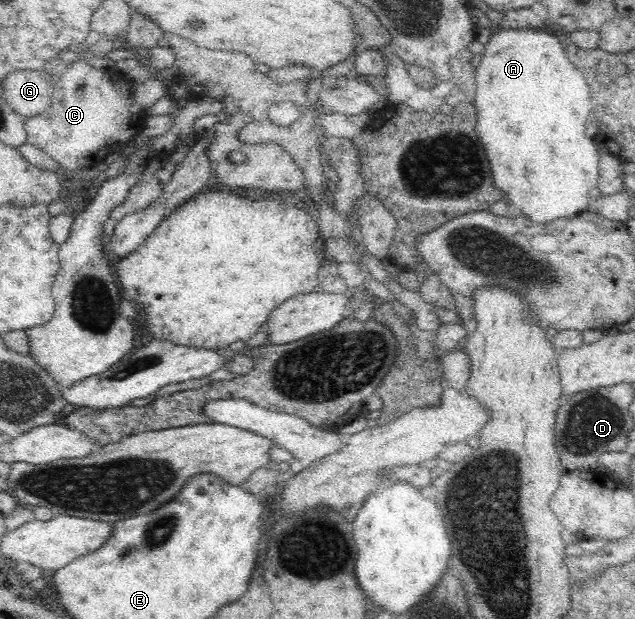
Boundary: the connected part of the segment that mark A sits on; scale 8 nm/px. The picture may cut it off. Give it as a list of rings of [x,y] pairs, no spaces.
[[[498,28],[485,45],[475,76],[477,135],[484,145],[494,186],[508,205],[518,207],[533,223],[582,215],[589,209],[590,190],[599,182],[601,152],[594,144],[595,137],[586,136],[587,119],[593,111],[589,85],[568,59],[563,37],[544,28]]]

